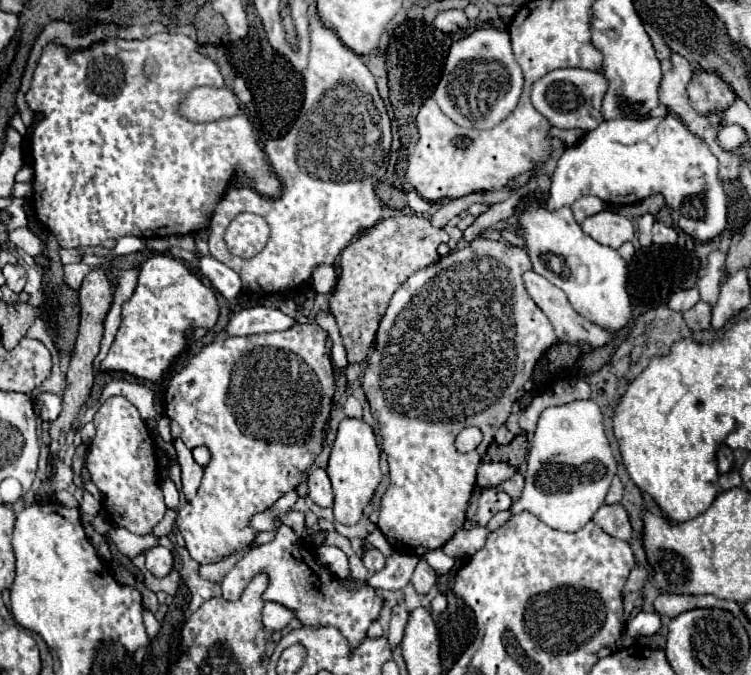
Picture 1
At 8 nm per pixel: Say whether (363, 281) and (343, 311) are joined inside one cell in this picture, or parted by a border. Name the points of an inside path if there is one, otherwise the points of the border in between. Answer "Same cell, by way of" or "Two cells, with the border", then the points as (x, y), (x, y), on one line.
Same cell, by way of (348, 295)

